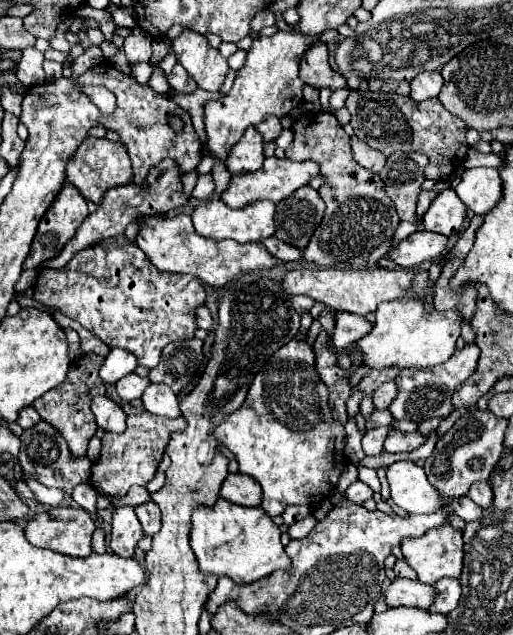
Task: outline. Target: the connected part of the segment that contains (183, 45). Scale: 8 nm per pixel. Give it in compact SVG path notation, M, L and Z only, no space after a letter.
M184 29L182 35L172 41L172 49L200 89L218 91L222 87L228 73L228 61L218 49L210 47L204 35Z

